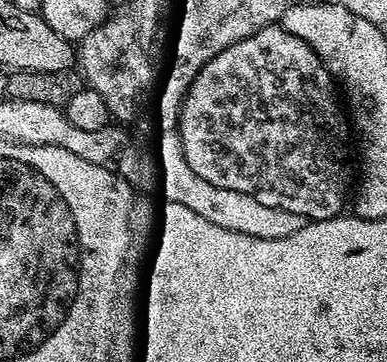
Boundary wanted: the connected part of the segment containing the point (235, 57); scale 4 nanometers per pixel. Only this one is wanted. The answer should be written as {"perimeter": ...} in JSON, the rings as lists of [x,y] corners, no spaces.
{"perimeter":[[[273,25],[230,45],[225,53],[240,71],[240,89],[246,91],[248,87],[252,101],[246,119],[248,133],[244,133],[242,143],[236,143],[238,157],[242,159],[236,159],[234,169],[224,169],[226,173],[218,169],[220,181],[210,181],[210,185],[255,195],[266,205],[298,213],[308,221],[337,218],[343,212],[340,210],[348,199],[348,186],[352,183],[352,167],[348,164],[350,119],[336,100],[334,76],[316,55],[315,48],[284,30],[283,26]]]}

